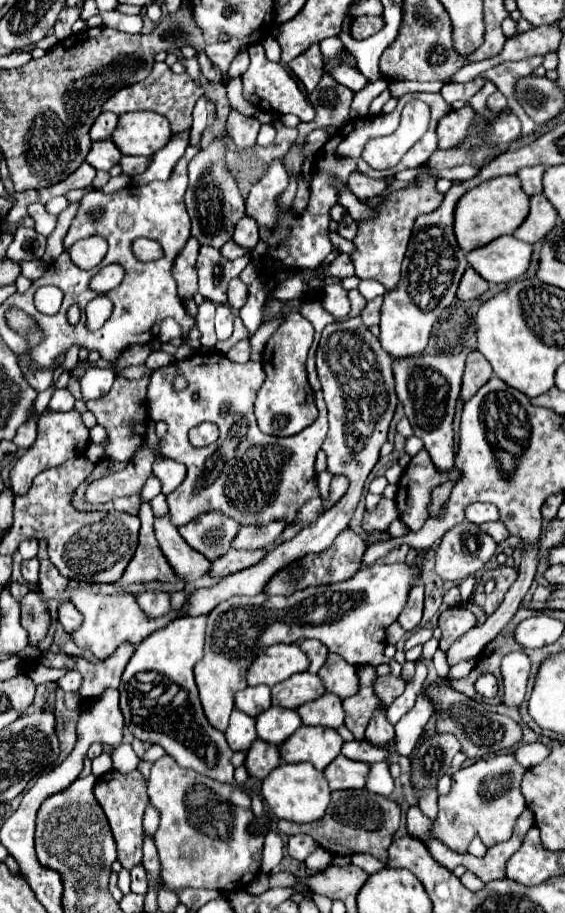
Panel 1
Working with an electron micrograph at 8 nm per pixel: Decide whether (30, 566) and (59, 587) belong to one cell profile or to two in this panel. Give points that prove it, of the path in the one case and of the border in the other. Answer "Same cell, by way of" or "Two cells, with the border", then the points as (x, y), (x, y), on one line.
Two cells, with the border (36, 589), (40, 568), (40, 562), (37, 557)

